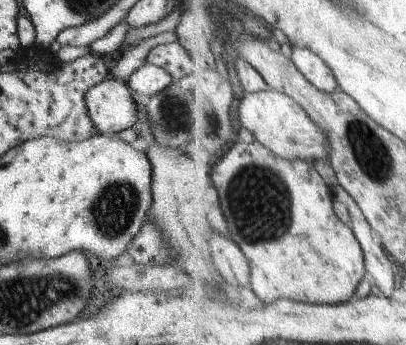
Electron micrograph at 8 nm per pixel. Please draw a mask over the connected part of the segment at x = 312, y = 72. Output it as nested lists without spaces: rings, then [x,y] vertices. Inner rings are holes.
[[[299,47],[292,50],[292,61],[296,62],[298,70],[312,82],[313,86],[326,93],[334,93],[339,89],[332,68],[318,54]]]

